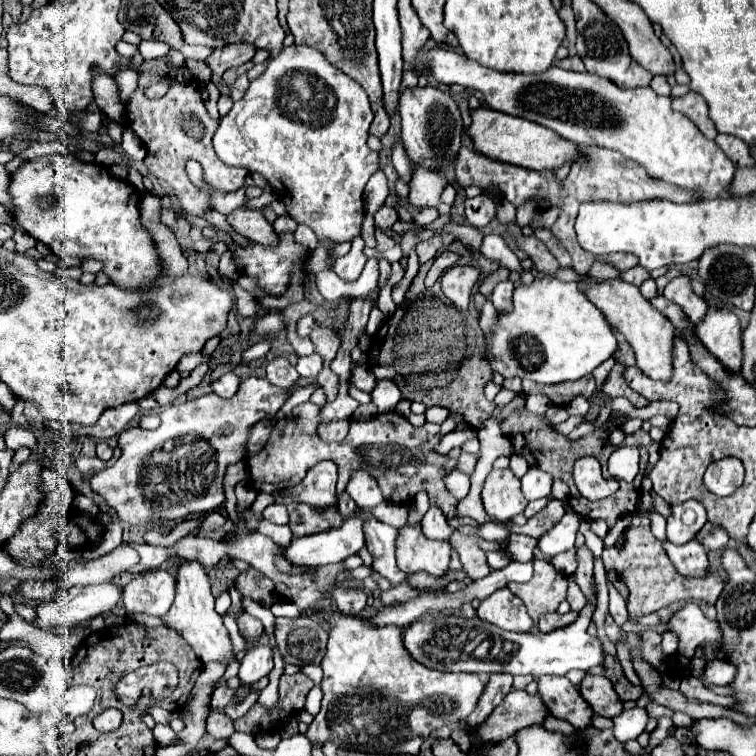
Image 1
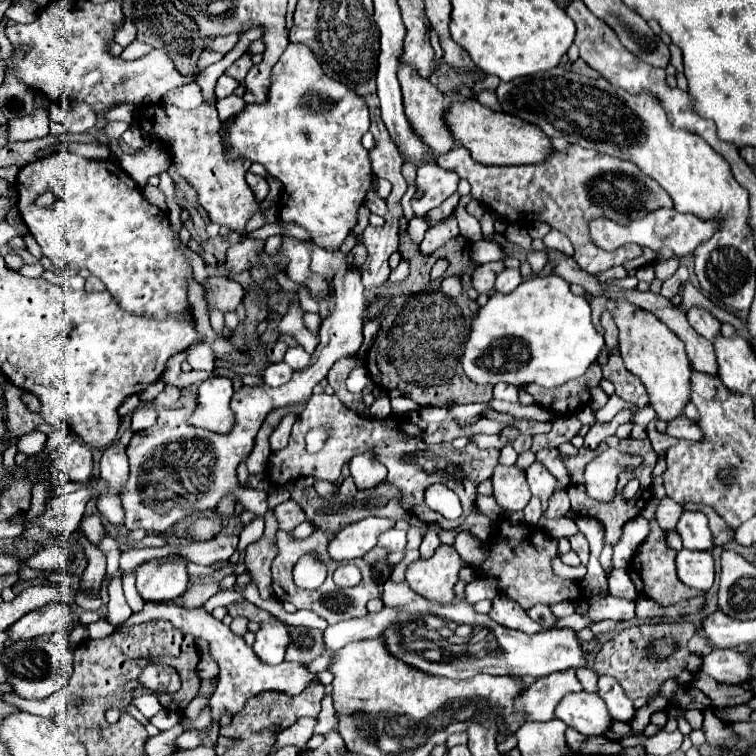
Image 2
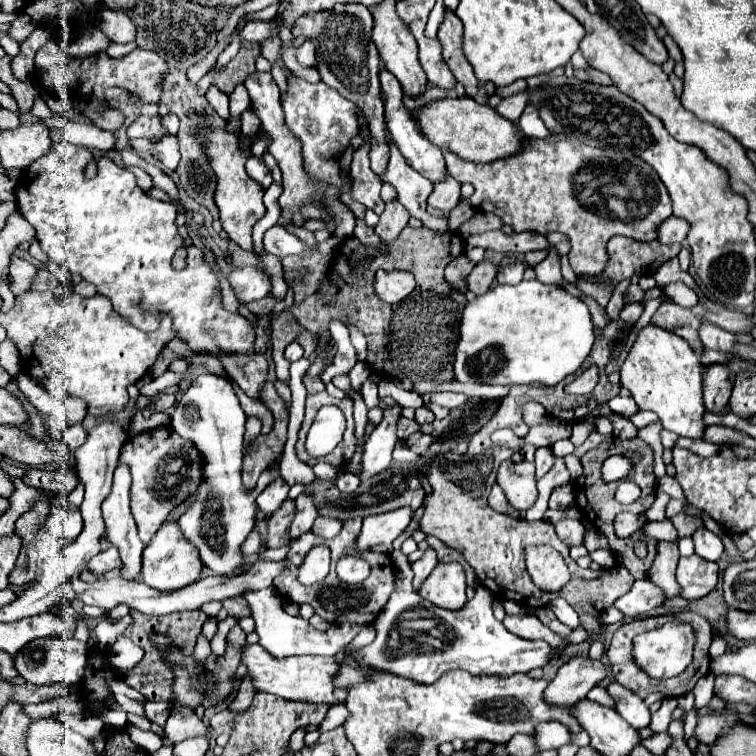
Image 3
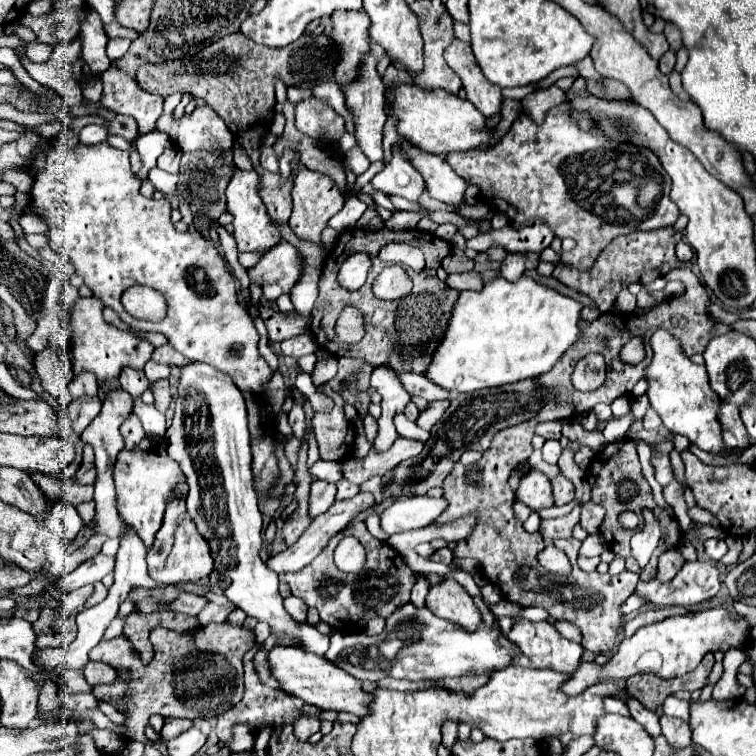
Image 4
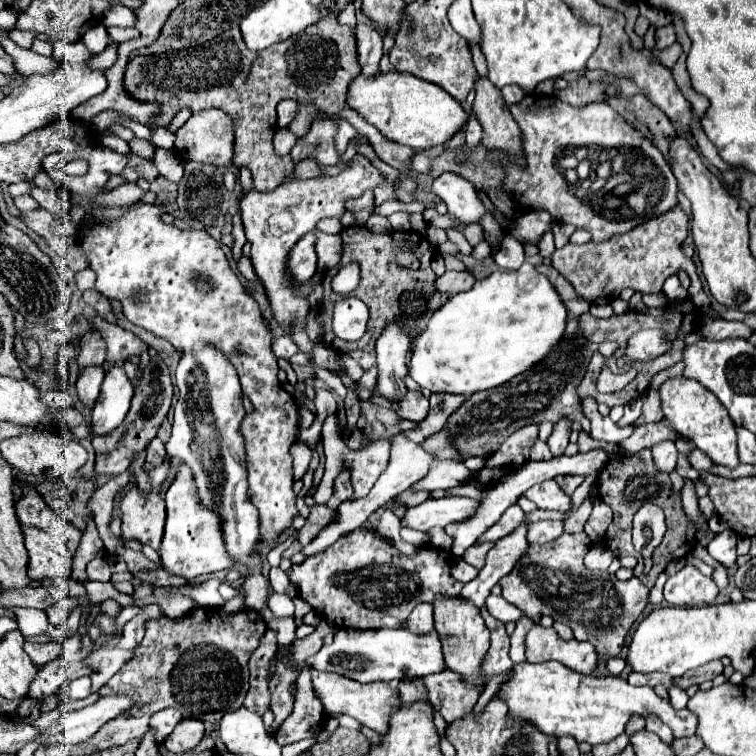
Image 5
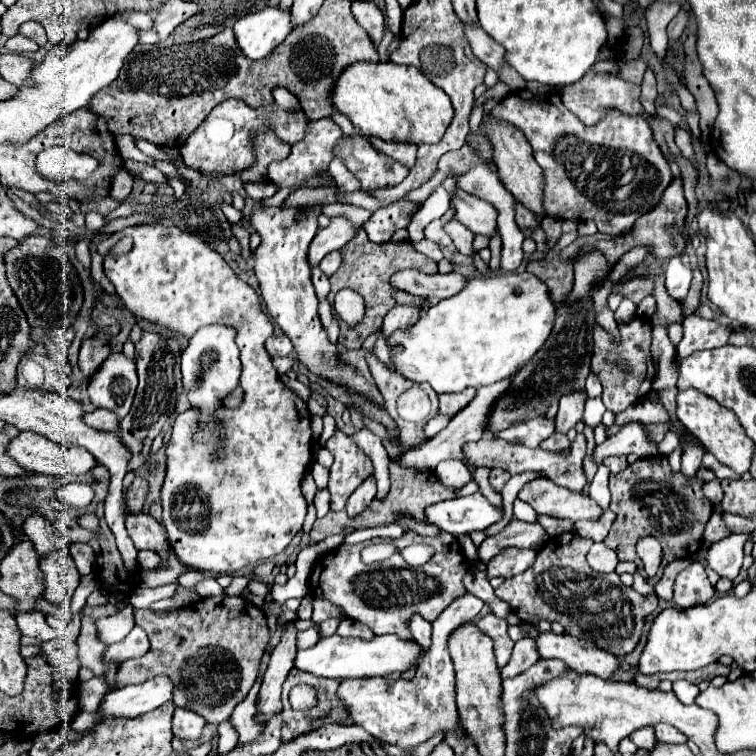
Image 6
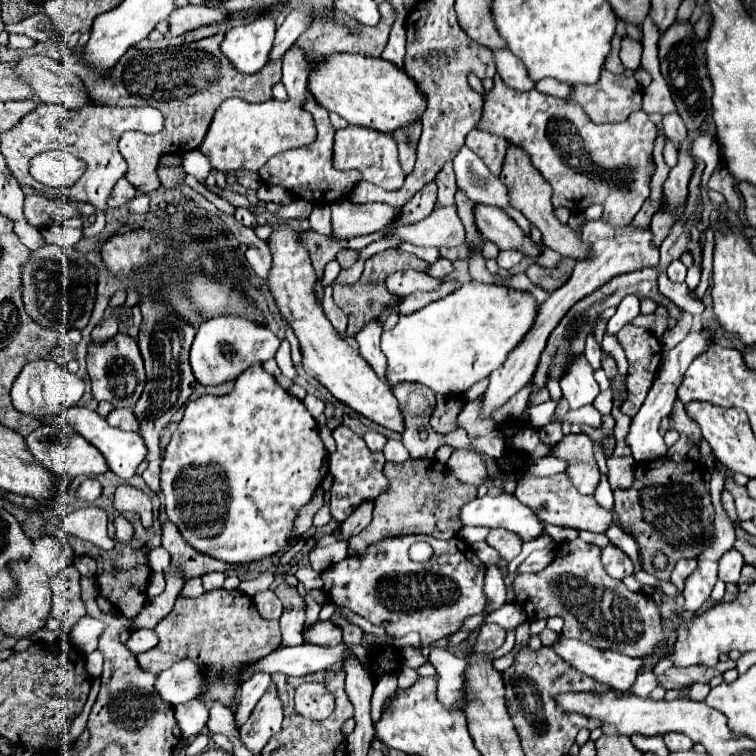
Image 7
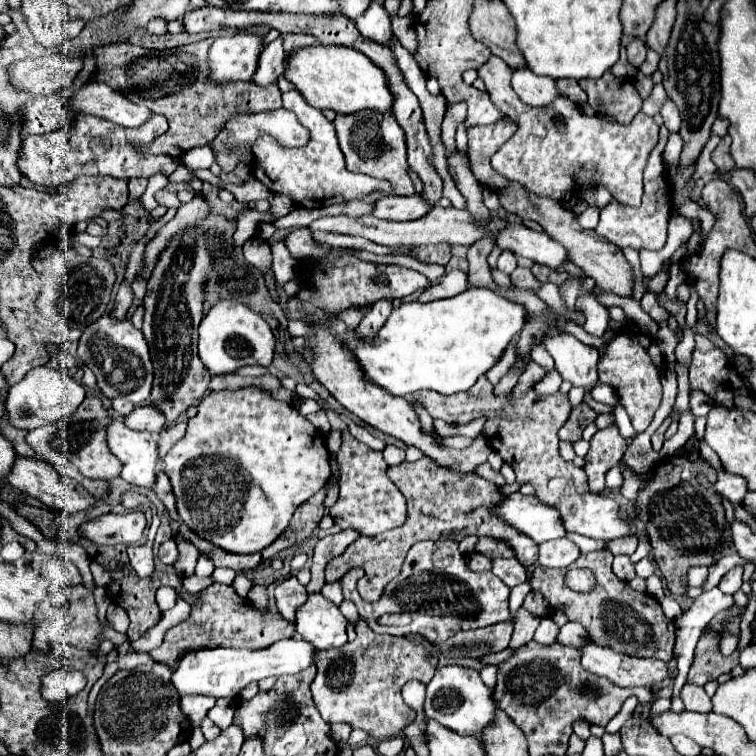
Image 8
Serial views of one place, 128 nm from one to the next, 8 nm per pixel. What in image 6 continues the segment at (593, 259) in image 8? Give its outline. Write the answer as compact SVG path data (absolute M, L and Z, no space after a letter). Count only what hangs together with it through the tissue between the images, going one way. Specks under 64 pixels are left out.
M494 120L490 126L492 128L486 132L486 136L490 138L490 142L494 146L494 162L498 166L500 180L504 182L504 186L514 194L514 198L520 204L524 204L528 210L534 212L534 216L538 220L542 220L546 216L544 206L542 206L542 200L544 200L544 176L542 176L542 170L540 170L540 166L536 164L536 160L532 156L532 148L530 148L528 140L524 138L524 134L520 130L516 130L514 126L508 126L504 122Z

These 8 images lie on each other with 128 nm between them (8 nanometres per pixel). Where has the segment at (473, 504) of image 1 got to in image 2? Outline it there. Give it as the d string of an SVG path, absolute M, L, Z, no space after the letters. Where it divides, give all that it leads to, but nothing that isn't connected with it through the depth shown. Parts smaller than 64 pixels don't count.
M566 490L554 492L552 498L548 500L548 510L546 510L546 518L560 518L570 510L570 498L566 494Z

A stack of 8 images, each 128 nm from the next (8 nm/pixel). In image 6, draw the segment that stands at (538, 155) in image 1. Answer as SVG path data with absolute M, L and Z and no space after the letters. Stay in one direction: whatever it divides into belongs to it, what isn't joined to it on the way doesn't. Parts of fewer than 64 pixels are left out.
M354 62L352 66L346 66L336 80L336 86L332 86L332 104L338 112L350 118L354 128L360 134L366 136L378 136L382 140L392 142L412 142L412 144L436 144L444 130L448 128L452 120L452 104L450 98L428 78L424 78L414 66L398 66L394 62Z

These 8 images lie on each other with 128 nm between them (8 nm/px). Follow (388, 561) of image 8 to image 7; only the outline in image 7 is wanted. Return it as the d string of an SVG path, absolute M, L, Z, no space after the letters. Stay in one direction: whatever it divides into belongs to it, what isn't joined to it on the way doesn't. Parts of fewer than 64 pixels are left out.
M408 458L402 464L386 462L384 474L390 480L390 490L378 498L378 504L374 508L374 520L370 522L370 526L366 530L362 530L358 536L352 536L348 540L348 556L364 554L368 546L372 546L372 544L376 544L380 540L406 536L406 534L428 534L428 536L436 536L436 538L442 538L442 540L452 538L462 528L460 526L460 518L456 518L456 514L460 512L460 506L464 506L464 502L470 502L478 494L478 486L470 486L470 484L460 482L448 470L448 466L438 462L438 460L412 460L412 458Z

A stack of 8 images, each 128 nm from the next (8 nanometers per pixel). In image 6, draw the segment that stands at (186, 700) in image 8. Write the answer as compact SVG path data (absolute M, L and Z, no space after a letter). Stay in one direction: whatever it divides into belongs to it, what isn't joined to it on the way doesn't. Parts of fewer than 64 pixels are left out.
M184 708L174 710L174 722L172 722L174 736L182 740L198 740L204 726L206 722L204 718L200 718L200 714L192 714L192 710L184 710Z

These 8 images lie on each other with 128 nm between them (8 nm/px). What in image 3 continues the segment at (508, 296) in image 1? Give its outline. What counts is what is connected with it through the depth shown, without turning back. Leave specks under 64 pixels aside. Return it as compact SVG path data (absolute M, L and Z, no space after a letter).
M514 262L514 264L508 264L504 268L498 270L498 282L500 284L518 284L522 282L522 274L524 274L524 268L526 264L524 262Z

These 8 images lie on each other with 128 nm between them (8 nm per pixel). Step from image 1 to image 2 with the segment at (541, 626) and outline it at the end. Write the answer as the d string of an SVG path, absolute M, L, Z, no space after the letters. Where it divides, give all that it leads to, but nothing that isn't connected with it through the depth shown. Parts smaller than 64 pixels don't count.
M542 604L532 606L532 608L528 610L528 614L530 614L530 616L532 616L544 630L548 630L550 626L554 626L554 622L556 622L554 614L550 612L550 608L548 608L548 606L542 606Z

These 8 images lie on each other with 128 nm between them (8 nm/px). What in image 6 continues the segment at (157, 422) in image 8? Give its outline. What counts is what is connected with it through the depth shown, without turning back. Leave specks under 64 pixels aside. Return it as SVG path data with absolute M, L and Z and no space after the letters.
M106 408L86 414L84 420L86 420L86 424L94 426L96 430L106 430L106 432L116 432L120 426L120 418L116 418L116 414L112 414L112 410L106 410Z

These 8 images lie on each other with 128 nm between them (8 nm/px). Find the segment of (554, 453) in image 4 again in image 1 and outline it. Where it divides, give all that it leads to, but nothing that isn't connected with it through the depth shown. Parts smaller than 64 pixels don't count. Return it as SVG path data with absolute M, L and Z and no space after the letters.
M530 468L522 478L522 492L528 500L550 498L552 490L552 476L540 468Z

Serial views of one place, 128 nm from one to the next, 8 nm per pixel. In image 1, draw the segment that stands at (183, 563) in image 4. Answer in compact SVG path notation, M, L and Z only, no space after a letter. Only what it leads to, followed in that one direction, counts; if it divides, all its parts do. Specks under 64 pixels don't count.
M154 570L136 576L124 586L124 610L126 614L152 614L164 616L176 592L176 576L166 570Z

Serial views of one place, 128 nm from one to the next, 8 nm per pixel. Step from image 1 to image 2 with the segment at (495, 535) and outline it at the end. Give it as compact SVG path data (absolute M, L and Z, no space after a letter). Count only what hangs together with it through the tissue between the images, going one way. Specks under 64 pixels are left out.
M458 532L454 548L456 548L456 552L462 556L462 560L466 560L470 566L472 566L472 564L480 564L480 562L486 558L486 556L484 556L484 542L476 540L476 538L470 536L468 532Z

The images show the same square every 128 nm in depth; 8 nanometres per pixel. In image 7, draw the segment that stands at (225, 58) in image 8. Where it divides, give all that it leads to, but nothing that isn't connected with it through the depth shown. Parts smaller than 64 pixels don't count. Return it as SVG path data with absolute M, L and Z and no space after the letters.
M260 16L254 22L228 30L220 50L242 74L256 74L268 62L274 34L274 18Z

